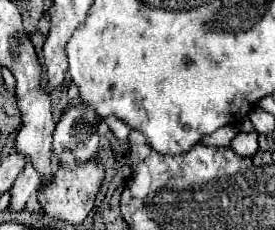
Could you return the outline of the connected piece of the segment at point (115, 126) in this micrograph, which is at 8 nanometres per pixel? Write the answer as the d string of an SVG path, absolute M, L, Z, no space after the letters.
M109 115L109 117L105 119L105 123L109 125L111 133L113 133L117 139L125 141L125 139L129 137L129 131L131 131L131 129L129 129L129 127L127 127L127 125L125 125L121 119L115 119L115 117L111 117L111 115Z

